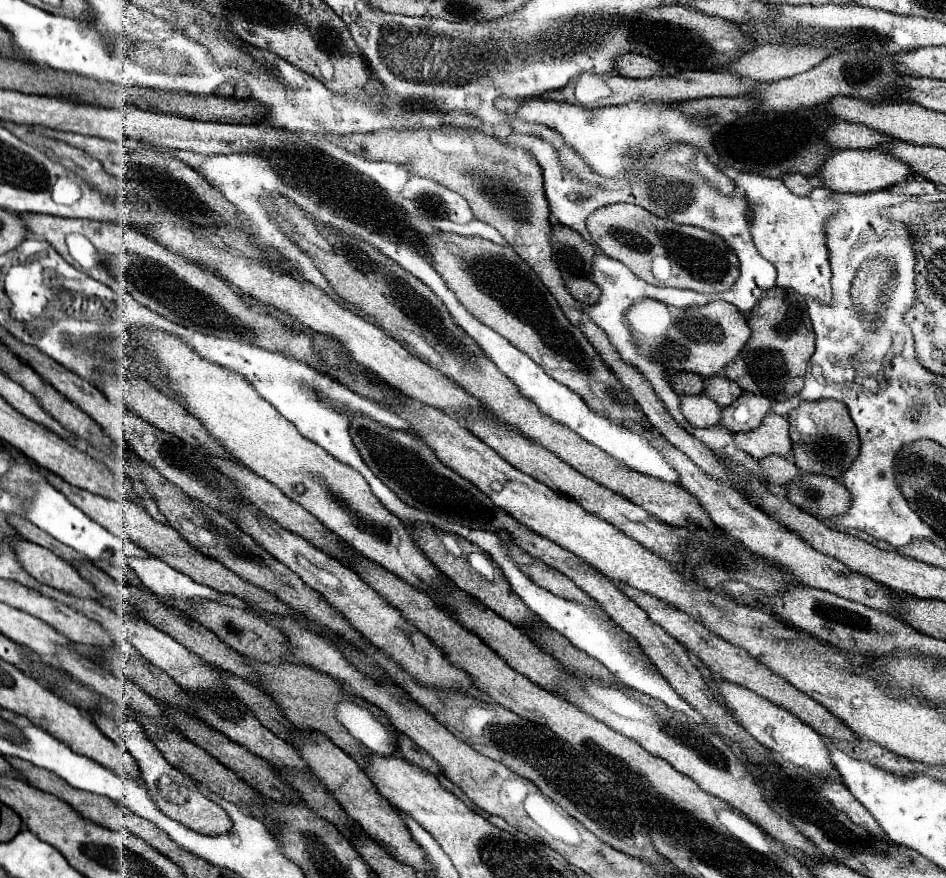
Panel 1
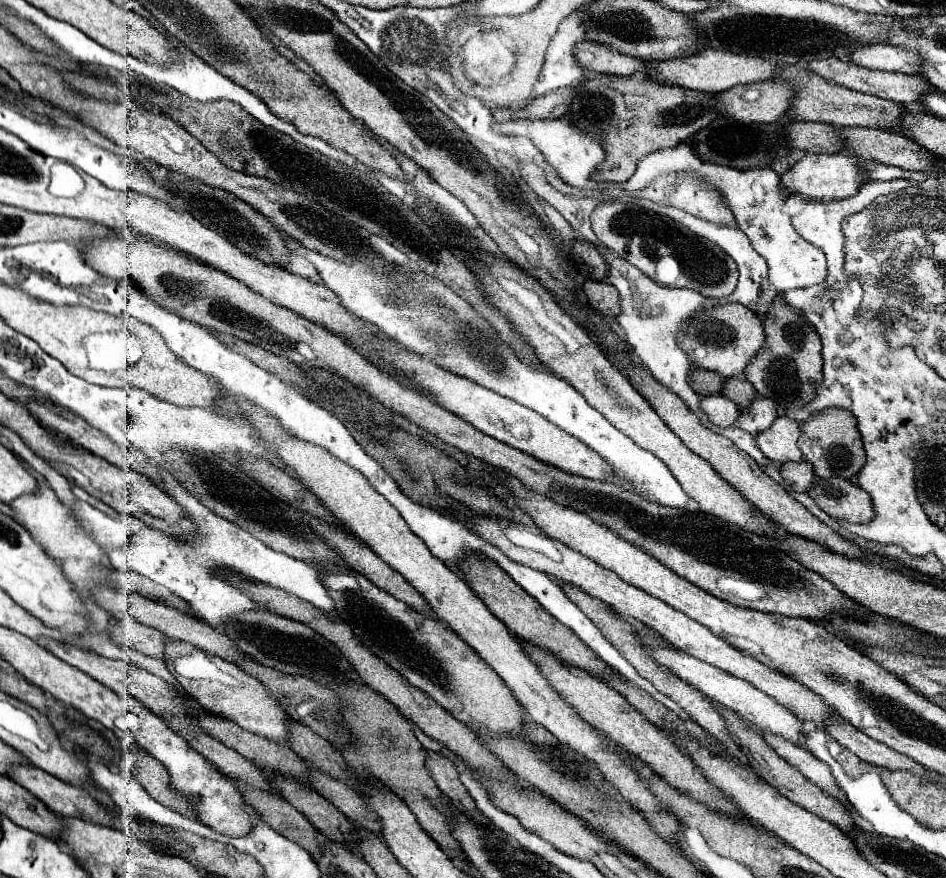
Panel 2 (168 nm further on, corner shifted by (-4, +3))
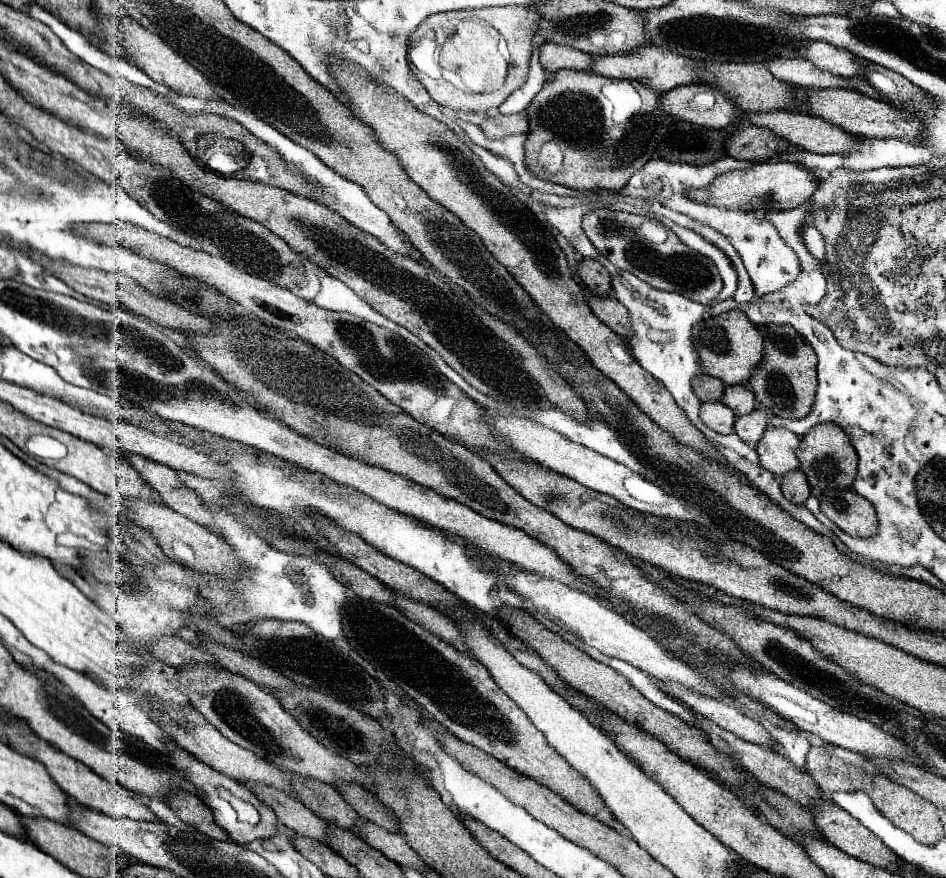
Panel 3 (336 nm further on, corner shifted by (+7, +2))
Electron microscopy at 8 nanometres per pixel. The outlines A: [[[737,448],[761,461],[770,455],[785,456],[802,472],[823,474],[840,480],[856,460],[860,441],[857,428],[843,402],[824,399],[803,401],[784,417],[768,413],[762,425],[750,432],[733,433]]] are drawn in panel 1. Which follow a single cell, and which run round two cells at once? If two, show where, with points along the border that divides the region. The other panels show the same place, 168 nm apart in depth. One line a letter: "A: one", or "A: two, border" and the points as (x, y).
A: two, border (786, 416), (789, 424), (788, 435), (791, 441), (791, 458)

